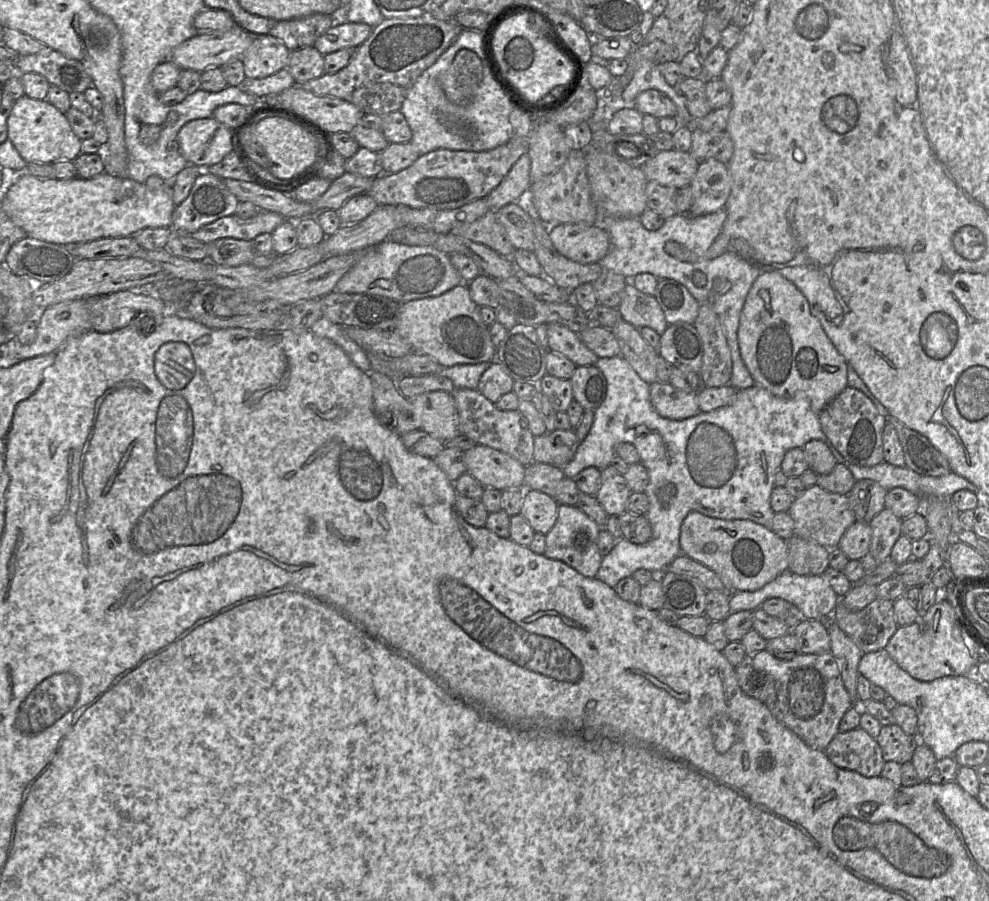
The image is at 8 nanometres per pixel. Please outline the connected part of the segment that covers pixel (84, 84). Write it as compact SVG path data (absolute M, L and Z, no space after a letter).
M55 50L48 54L19 55L15 71L16 73L40 74L51 85L55 85L69 94L83 93L93 86L93 80L81 62L67 58Z

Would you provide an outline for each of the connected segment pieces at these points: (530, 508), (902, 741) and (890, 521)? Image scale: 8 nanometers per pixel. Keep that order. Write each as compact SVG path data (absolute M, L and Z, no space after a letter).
M524 488L520 514L535 532L546 535L556 523L558 506L553 497L537 490Z
M895 723L882 726L876 741L885 762L895 761L902 765L911 761L920 740L917 736L906 734Z
M884 507L872 518L869 525L872 529L869 552L878 560L885 560L890 557L892 547L902 535L902 519Z

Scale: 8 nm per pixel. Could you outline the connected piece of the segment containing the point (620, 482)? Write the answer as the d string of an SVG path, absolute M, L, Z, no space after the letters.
M610 465L601 470L601 485L595 495L608 516L618 516L627 511L627 501L632 493L623 475Z

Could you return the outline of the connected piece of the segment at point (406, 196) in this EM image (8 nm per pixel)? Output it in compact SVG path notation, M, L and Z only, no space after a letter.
M529 134L525 137L512 137L506 144L492 150L451 151L438 149L420 156L410 167L394 174L385 174L374 178L374 182L367 194L372 197L379 206L408 206L414 209L430 210L454 210L473 201L486 197L495 189L509 173L514 163L528 153L530 145Z

